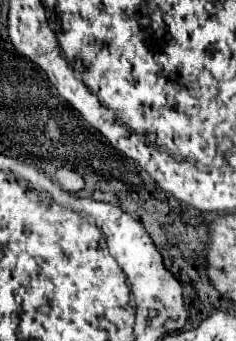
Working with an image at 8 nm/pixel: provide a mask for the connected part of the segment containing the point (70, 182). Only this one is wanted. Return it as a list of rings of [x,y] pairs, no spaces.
[[[61,168],[61,170],[57,170],[55,176],[57,176],[57,184],[59,184],[65,192],[75,194],[75,192],[79,192],[79,190],[83,188],[83,178],[81,178],[79,174],[75,174],[73,170]]]

